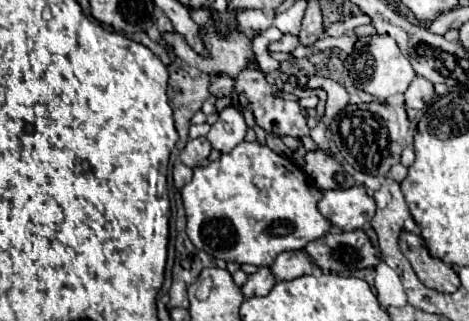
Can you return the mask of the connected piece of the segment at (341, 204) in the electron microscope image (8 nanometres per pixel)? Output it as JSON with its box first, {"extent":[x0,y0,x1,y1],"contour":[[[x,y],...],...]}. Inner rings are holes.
{"extent":[319,185,375,231],"contour":[[[353,185],[349,189],[331,189],[323,193],[319,211],[343,231],[361,229],[361,225],[369,223],[375,215],[375,199],[363,185]]]}

